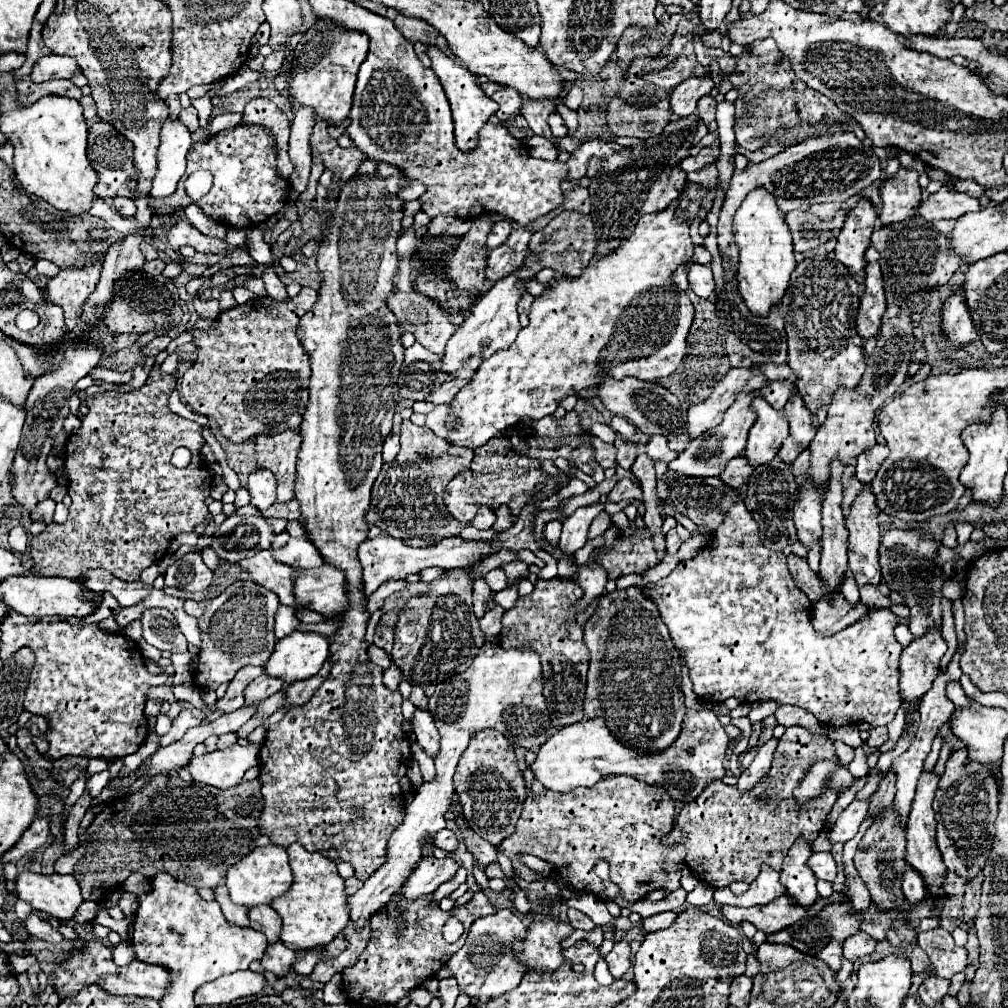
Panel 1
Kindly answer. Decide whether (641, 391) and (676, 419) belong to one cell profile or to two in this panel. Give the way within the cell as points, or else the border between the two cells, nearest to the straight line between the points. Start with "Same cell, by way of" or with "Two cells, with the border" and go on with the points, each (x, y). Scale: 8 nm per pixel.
Same cell, by way of (661, 404)

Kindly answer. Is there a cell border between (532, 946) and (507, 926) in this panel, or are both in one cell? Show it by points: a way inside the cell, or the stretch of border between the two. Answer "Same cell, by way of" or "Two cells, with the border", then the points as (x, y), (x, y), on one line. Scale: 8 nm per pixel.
Two cells, with the border (527, 928), (527, 937), (525, 937), (523, 940), (514, 942), (515, 957), (521, 963), (523, 963), (525, 967), (527, 967), (527, 971)

